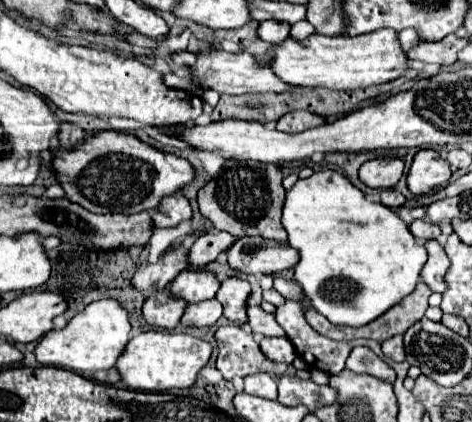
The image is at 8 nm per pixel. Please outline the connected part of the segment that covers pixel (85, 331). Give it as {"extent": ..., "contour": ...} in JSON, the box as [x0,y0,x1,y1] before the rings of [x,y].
{"extent":[35,299,131,373],"contour":[[[99,299],[89,303],[63,329],[43,335],[35,347],[35,357],[45,367],[61,367],[75,373],[107,371],[115,365],[117,357],[125,349],[129,341],[129,331],[131,325],[127,311],[113,299]]]}

